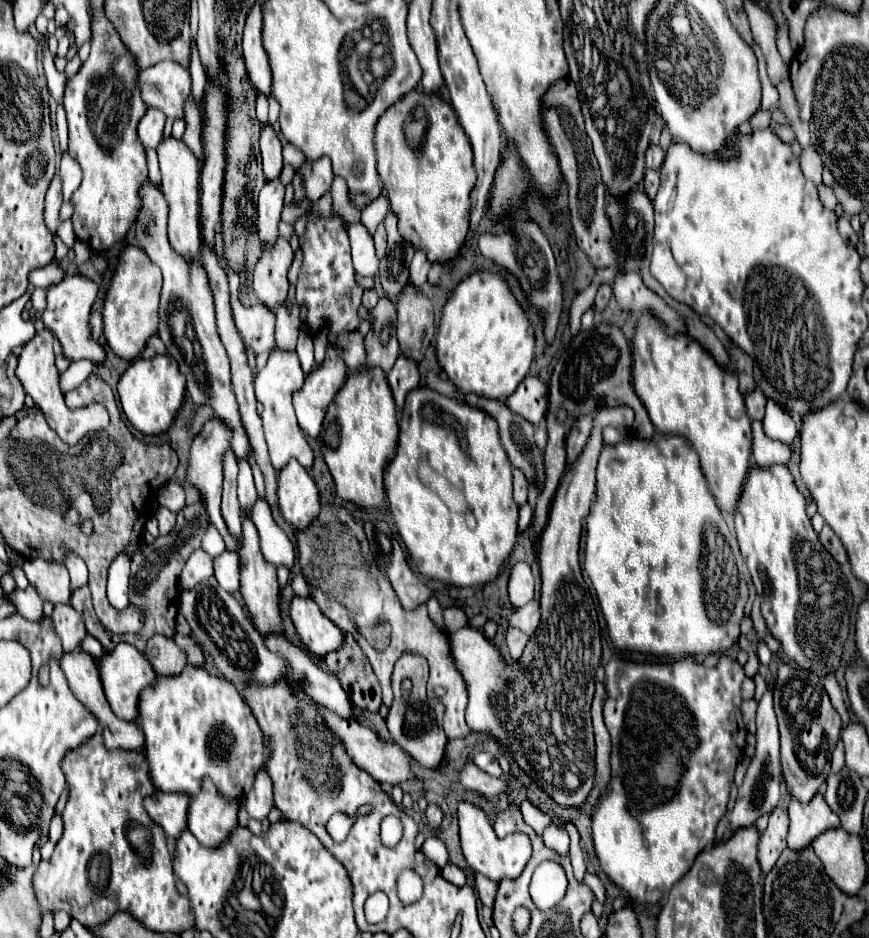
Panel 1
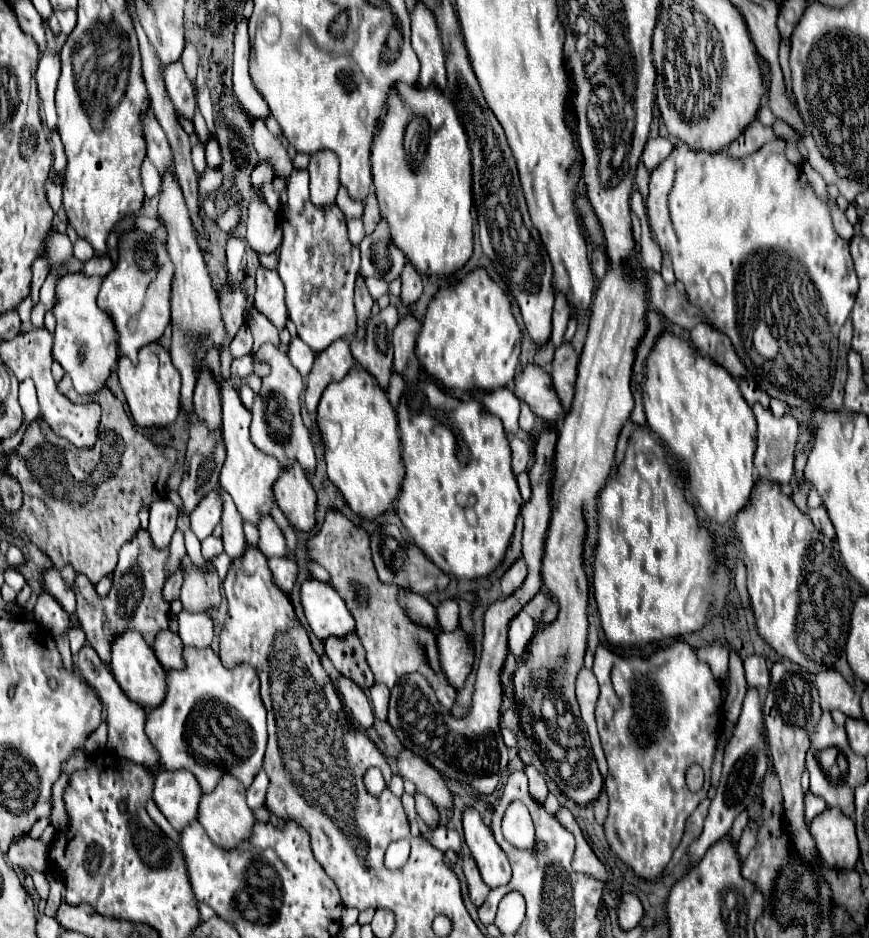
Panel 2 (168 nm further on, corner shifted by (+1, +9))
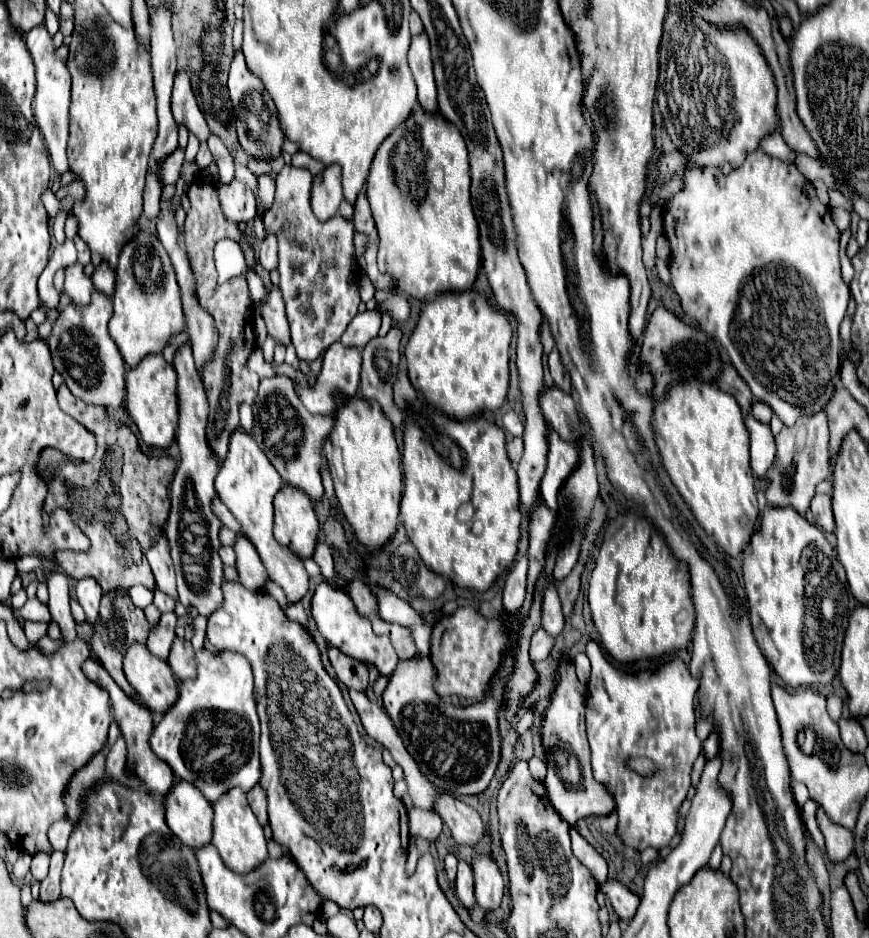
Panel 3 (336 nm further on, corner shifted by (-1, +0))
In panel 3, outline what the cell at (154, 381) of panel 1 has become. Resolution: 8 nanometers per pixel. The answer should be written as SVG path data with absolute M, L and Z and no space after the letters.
M146 355L138 367L126 371L126 409L146 445L168 447L174 441L178 427L176 371L162 355Z

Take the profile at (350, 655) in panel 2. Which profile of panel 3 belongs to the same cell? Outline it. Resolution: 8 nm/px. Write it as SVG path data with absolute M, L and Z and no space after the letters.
M328 647L330 663L336 671L338 681L342 681L348 689L356 691L366 691L368 689L368 667L362 661L356 661L348 655L344 655L338 647Z

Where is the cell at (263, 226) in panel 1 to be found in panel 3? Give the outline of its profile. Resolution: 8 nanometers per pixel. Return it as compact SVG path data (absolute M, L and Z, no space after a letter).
M270 233L266 237L266 241L262 243L262 247L258 251L258 261L266 271L276 269L276 265L278 265L278 239L276 239L276 235Z

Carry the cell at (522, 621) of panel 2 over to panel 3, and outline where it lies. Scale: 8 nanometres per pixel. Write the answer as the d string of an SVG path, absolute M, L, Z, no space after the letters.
M538 629L531 637L529 655L533 663L542 661L548 657L555 645L555 638L550 637L544 629Z

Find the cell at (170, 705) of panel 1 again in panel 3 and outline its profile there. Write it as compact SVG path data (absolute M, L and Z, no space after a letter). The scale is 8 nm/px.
M202 649L196 653L198 675L196 679L184 681L180 685L180 695L176 703L164 713L162 721L154 727L150 737L152 751L164 759L176 777L192 783L202 791L208 801L216 801L220 795L230 791L232 787L240 787L248 793L260 779L260 721L256 713L254 701L254 677L250 663L232 651L216 653L210 649Z

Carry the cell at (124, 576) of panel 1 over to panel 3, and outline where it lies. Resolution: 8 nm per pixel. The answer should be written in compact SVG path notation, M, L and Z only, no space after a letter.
M82 579L78 581L78 603L86 611L86 623L94 623L98 619L98 609L100 609L100 599L102 599L102 589L94 579Z

